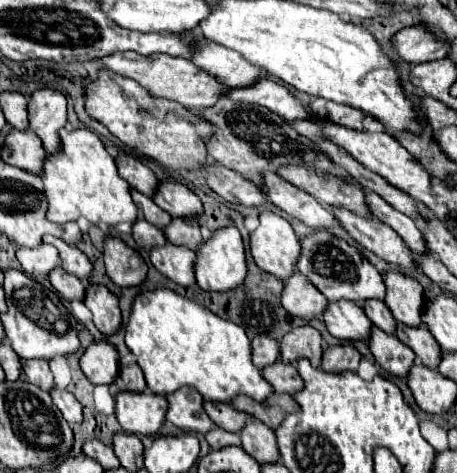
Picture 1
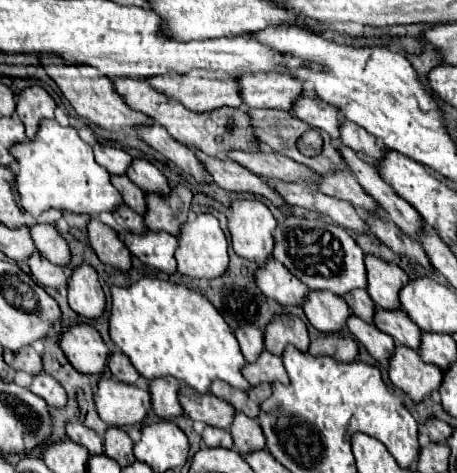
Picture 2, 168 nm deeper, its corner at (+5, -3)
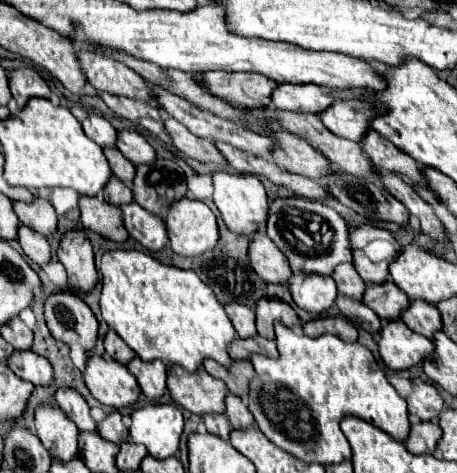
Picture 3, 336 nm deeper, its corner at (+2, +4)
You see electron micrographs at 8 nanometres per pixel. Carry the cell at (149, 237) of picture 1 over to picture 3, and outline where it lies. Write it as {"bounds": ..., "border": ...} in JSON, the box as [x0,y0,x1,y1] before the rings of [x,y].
{"bounds":[103,177,133,207],"border":[[[111,177],[111,179],[109,179],[109,185],[105,185],[103,197],[105,197],[107,203],[111,203],[111,205],[115,205],[115,207],[121,207],[121,205],[133,201],[131,189],[129,189],[123,181],[117,181],[117,177]]]}

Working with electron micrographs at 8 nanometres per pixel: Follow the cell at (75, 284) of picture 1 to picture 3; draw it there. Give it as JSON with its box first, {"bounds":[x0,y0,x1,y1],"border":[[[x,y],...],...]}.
{"bounds":[17,223,51,265],"border":[[[19,223],[17,241],[19,241],[23,253],[25,253],[31,261],[35,261],[37,265],[49,263],[49,257],[51,257],[49,243],[47,243],[47,239],[41,237],[37,231],[33,231],[33,229],[29,229],[27,225],[21,225],[21,223]]]}

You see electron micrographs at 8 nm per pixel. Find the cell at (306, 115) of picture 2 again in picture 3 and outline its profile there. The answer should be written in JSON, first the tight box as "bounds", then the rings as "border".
{"bounds":[319,99,387,143],"border":[[[349,99],[349,101],[335,101],[319,117],[331,133],[361,143],[361,137],[365,137],[365,133],[371,129],[371,117],[385,113],[387,109],[383,105],[375,105],[371,101],[361,99]]]}

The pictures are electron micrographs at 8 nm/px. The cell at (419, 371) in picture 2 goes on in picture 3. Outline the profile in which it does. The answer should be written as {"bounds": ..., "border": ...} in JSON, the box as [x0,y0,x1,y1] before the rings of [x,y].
{"bounds":[377,319,433,371],"border":[[[401,319],[383,323],[377,345],[383,363],[393,371],[419,365],[433,351],[431,339],[413,333]]]}

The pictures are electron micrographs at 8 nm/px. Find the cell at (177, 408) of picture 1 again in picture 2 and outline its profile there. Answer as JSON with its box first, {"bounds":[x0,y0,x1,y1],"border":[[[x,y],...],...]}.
{"bounds":[150,376,186,420],"border":[[[172,376],[158,378],[158,380],[150,382],[152,410],[156,412],[158,418],[178,420],[178,418],[186,416],[180,402],[178,402],[178,390],[180,390],[180,382],[174,380]]]}

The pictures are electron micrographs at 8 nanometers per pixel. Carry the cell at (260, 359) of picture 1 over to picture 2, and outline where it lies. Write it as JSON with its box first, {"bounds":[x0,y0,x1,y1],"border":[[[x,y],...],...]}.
{"bounds":[236,326,264,362],"border":[[[244,326],[236,330],[236,338],[240,342],[242,354],[246,358],[246,362],[254,362],[258,360],[258,356],[264,352],[264,334],[262,330],[254,328],[254,326]]]}

